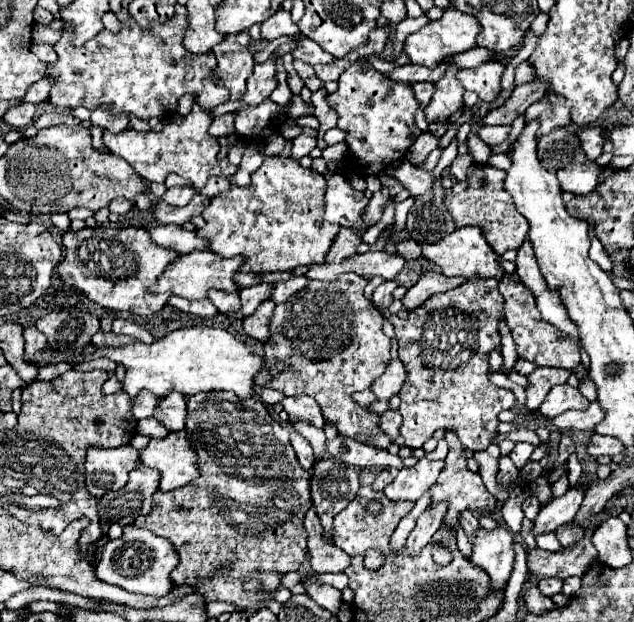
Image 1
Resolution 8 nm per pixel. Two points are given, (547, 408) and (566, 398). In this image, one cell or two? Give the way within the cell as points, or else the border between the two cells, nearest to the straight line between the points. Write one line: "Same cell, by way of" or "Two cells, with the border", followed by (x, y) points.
Same cell, by way of (566, 403)

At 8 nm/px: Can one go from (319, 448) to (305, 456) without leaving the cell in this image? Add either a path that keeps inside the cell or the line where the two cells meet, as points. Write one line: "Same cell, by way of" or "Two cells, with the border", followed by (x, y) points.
Two cells, with the border (292, 421), (296, 429), (303, 435), (303, 438), (312, 446), (315, 464)

